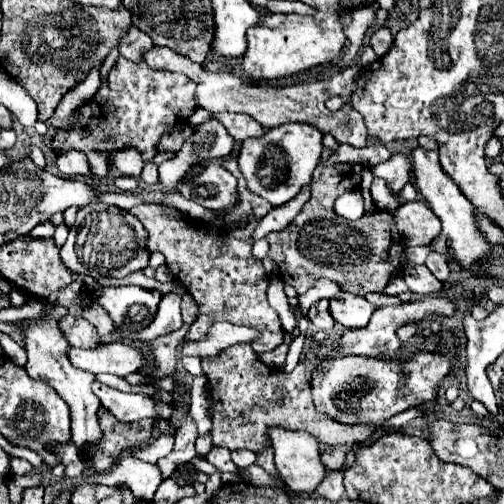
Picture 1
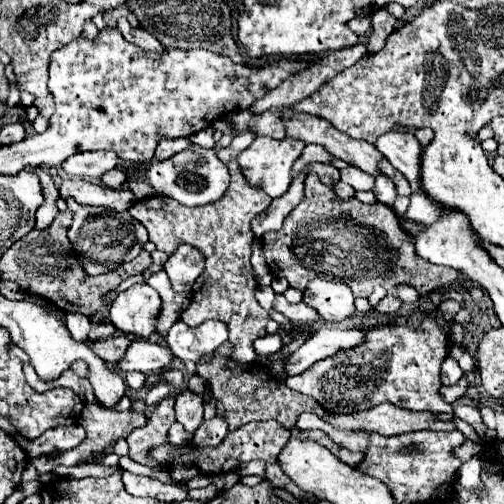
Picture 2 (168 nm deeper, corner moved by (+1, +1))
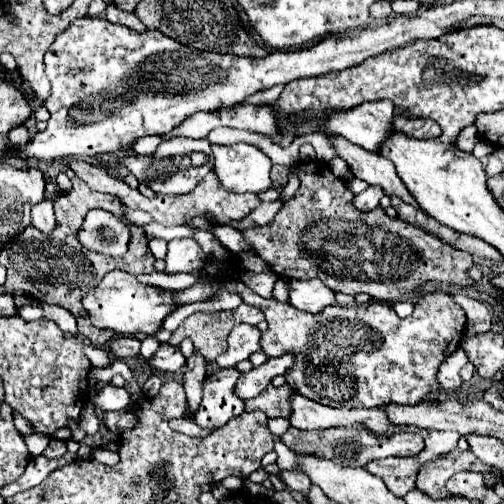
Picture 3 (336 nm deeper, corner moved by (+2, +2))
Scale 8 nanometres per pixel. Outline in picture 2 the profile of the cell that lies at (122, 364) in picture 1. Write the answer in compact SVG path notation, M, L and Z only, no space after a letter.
M137 339L131 343L131 349L127 349L123 361L119 361L119 369L157 373L163 367L169 367L173 361L175 361L175 355L169 351L169 347L161 347L161 345Z

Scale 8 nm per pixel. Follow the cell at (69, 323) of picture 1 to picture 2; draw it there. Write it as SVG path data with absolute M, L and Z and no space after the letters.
M113 335L105 341L85 341L87 347L91 347L95 351L95 355L99 355L103 361L121 361L121 357L125 355L125 351L131 345L131 339L127 335Z

